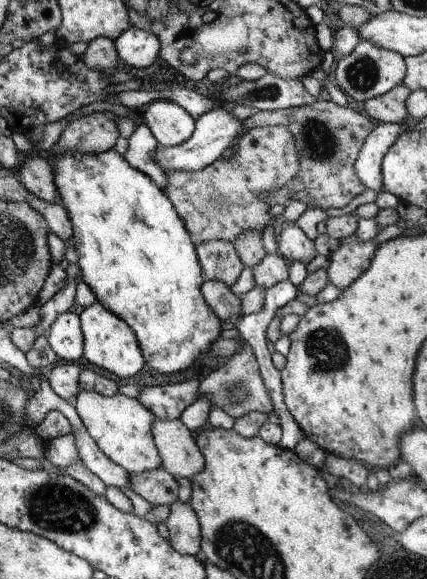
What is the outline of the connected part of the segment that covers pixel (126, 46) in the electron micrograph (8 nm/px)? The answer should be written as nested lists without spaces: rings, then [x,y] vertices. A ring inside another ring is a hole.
[[[131,25],[114,40],[120,61],[132,68],[148,68],[160,54],[160,40],[150,30]]]

